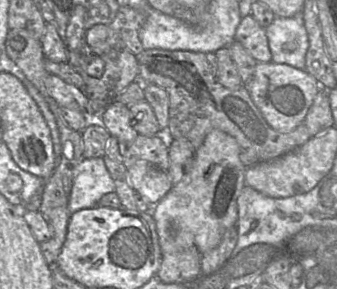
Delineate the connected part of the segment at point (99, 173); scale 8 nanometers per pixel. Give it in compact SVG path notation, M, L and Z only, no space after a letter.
M85 158L74 169L68 210L72 214L81 209L96 207L102 196L115 192L115 189L116 182L110 175L104 158Z

